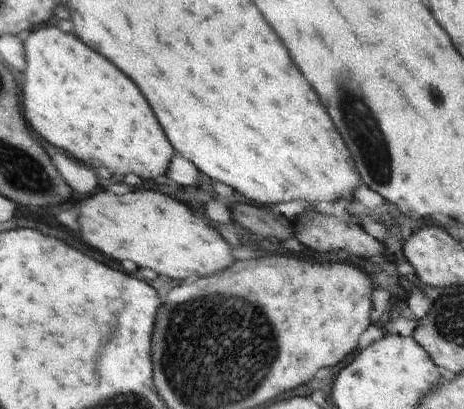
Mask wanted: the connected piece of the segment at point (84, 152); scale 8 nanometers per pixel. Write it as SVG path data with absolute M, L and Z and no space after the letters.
M55 26L35 28L23 42L27 68L23 72L23 108L29 124L53 146L63 148L89 166L107 166L117 174L139 174L139 178L153 178L167 170L173 156L171 144L165 140L149 104L137 86L119 72L109 60L93 52L81 40L61 32Z

